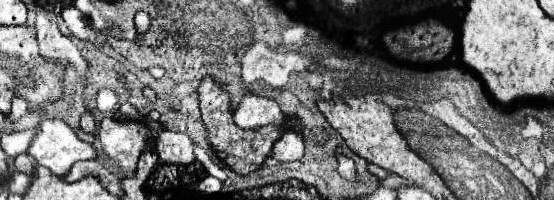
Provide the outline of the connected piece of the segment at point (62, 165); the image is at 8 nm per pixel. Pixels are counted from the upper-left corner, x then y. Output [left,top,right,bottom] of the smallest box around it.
[29,119,99,177]

